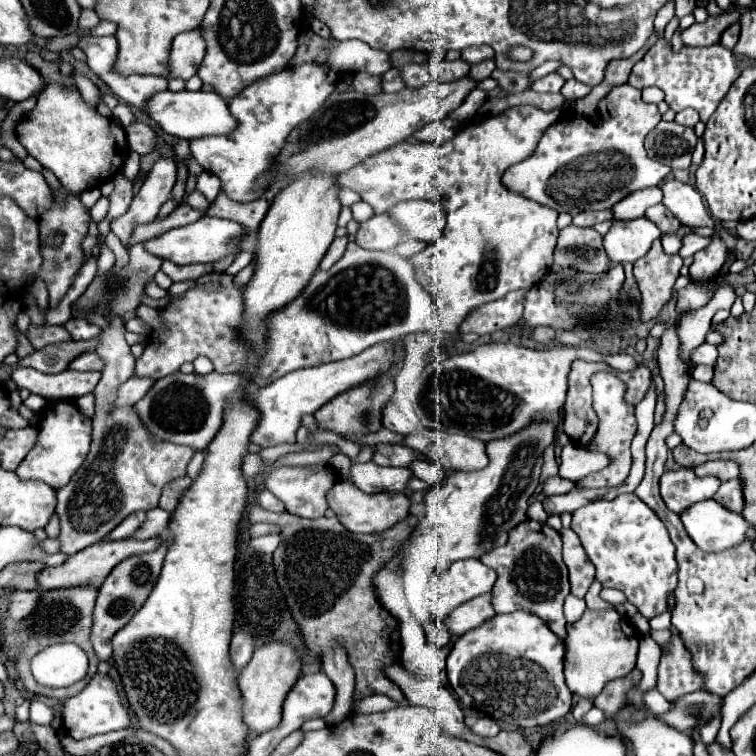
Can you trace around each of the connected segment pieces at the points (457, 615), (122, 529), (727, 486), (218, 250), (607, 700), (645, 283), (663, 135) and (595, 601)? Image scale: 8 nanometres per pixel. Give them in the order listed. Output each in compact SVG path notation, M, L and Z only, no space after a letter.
M483 594L483 596L477 596L465 604L461 604L459 608L455 608L453 612L447 614L447 618L441 622L447 632L451 636L461 636L465 634L467 630L483 624L487 618L491 618L495 612L491 608L491 602L489 602L489 594Z
M135 512L131 516L127 516L117 528L113 528L103 540L125 540L125 538L131 538L135 534L135 530L143 524L145 520L145 512Z
M731 478L723 482L719 488L719 494L715 494L715 500L719 500L725 508L741 512L743 510L743 480Z
M203 216L201 220L193 222L193 224L187 224L187 226L181 226L181 228L171 228L169 232L157 236L157 238L151 238L145 242L145 250L161 260L169 260L173 264L205 264L205 262L217 262L219 258L223 258L225 254L229 254L229 248L227 248L227 242L229 238L241 238L241 232L243 228L237 224L237 222L231 222L231 220L221 220L221 218L209 218L209 216Z
M639 668L631 670L627 676L619 678L619 680L611 680L607 684L607 688L603 688L603 692L593 700L593 704L597 708L601 708L605 712L607 718L611 718L613 714L617 714L617 710L621 710L625 706L625 692L641 678Z
M661 239L653 242L649 252L633 264L633 274L643 300L639 304L639 314L643 322L657 320L663 306L673 296L673 284L683 266L681 256L667 256L661 248Z
M661 122L645 140L645 150L653 160L671 166L673 170L687 170L697 136L693 128L675 122Z
M595 580L595 582L591 584L591 588L589 588L589 592L585 594L585 602L587 602L587 608L589 608L589 610L605 610L605 608L613 608L609 602L601 600L599 592L601 592L601 584Z

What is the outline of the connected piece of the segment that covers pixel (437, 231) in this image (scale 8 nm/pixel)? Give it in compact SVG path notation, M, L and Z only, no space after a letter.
M409 200L389 210L389 216L413 238L433 244L445 228L445 212L437 202Z

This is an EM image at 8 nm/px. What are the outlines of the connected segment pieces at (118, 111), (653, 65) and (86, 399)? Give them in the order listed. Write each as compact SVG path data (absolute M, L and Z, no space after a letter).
M119 102L119 104L117 104L117 108L113 110L113 118L115 118L115 120L119 120L119 122L121 122L121 126L129 126L129 124L133 124L133 122L135 122L135 116L131 114L129 106L127 106L127 104L123 104L123 102Z
M659 38L655 46L651 46L649 52L633 66L629 84L635 88L637 84L657 86L665 92L665 102L673 112L693 108L699 112L701 122L707 122L747 62L749 60L745 56L735 56L733 50L725 48L721 42L711 46L683 46L675 52L671 42Z
M92 393L82 396L76 399L76 404L79 406L79 409L85 416L88 418L93 418L95 404L94 404L94 396Z

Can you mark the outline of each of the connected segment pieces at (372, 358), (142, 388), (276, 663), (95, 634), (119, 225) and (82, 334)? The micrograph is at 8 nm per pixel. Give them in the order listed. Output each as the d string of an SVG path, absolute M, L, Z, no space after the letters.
M395 342L375 344L353 358L331 362L331 364L319 364L315 368L295 370L295 372L281 376L279 380L275 380L269 386L255 390L247 400L259 412L259 422L249 440L253 444L259 444L261 448L277 446L277 444L295 444L295 434L297 434L297 428L301 426L301 418L305 414L315 414L333 396L337 396L357 384L373 380L375 376L381 376L391 366L393 348L395 348Z
M133 376L129 378L125 384L121 384L119 388L119 398L117 398L117 404L119 406L125 406L125 404L135 404L139 402L147 392L149 388L153 388L155 380L151 378L139 378L139 376Z
M269 642L255 648L251 662L241 670L237 678L241 698L243 698L243 724L253 734L269 732L281 724L283 702L291 692L291 688L295 686L299 674L301 674L301 662L287 644Z
M163 544L163 548L157 548L155 552L139 554L139 556L131 556L131 558L123 560L121 564L117 564L111 570L111 574L107 576L107 580L99 588L99 596L97 596L95 612L93 612L93 632L91 632L91 642L93 642L95 654L99 656L99 660L111 660L111 654L113 654L111 638L123 626L129 624L129 620L135 616L135 612L149 598L149 594L151 594L151 590L157 584L157 578L161 574L165 554L167 554L167 546Z
M171 158L157 160L139 192L133 196L129 210L123 216L111 220L111 230L119 236L119 240L127 240L135 224L143 224L147 220L157 218L161 206L171 196L175 180L177 180L177 164Z
M75 318L75 320L69 320L65 324L65 328L71 332L73 340L91 340L91 338L97 338L103 330L87 320L81 320L81 318Z

